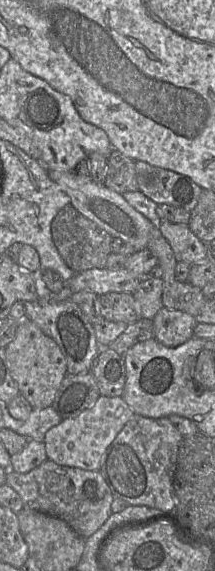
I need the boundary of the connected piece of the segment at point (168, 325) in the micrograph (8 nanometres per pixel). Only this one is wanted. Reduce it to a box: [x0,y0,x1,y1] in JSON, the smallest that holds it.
[152,306,197,347]

